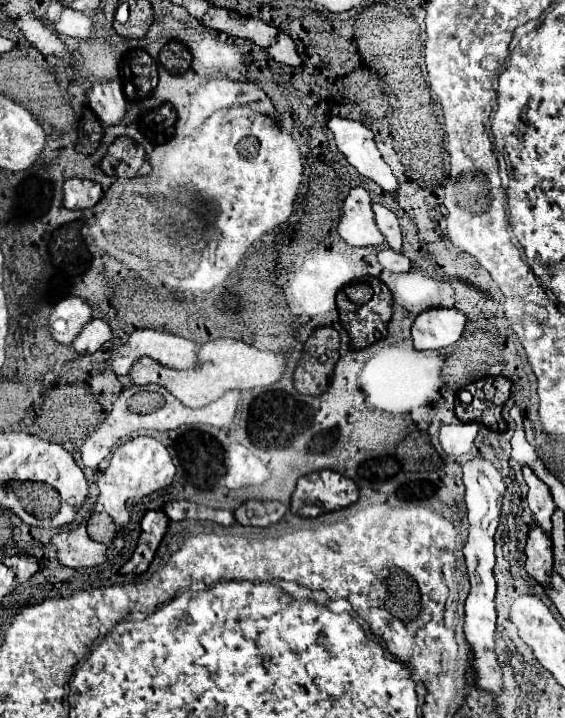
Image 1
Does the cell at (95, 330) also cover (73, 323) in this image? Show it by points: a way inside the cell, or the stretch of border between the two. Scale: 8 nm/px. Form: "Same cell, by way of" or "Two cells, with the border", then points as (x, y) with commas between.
Two cells, with the border (72, 344), (73, 341), (79, 336), (79, 333), (83, 330), (83, 327), (87, 325), (89, 321), (92, 321), (94, 318)

